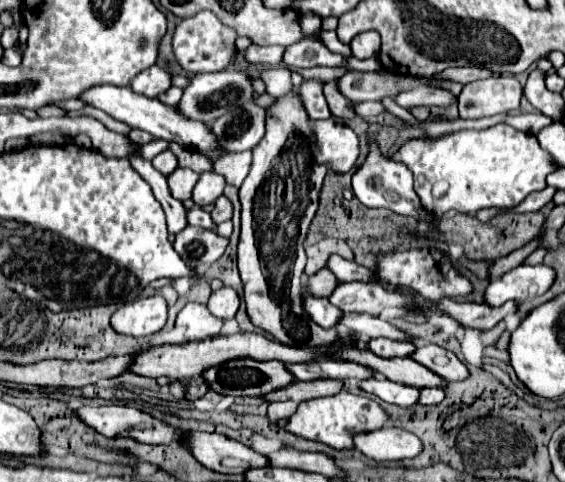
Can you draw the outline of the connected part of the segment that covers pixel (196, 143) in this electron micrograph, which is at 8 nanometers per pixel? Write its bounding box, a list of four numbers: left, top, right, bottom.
[79,84,225,158]

